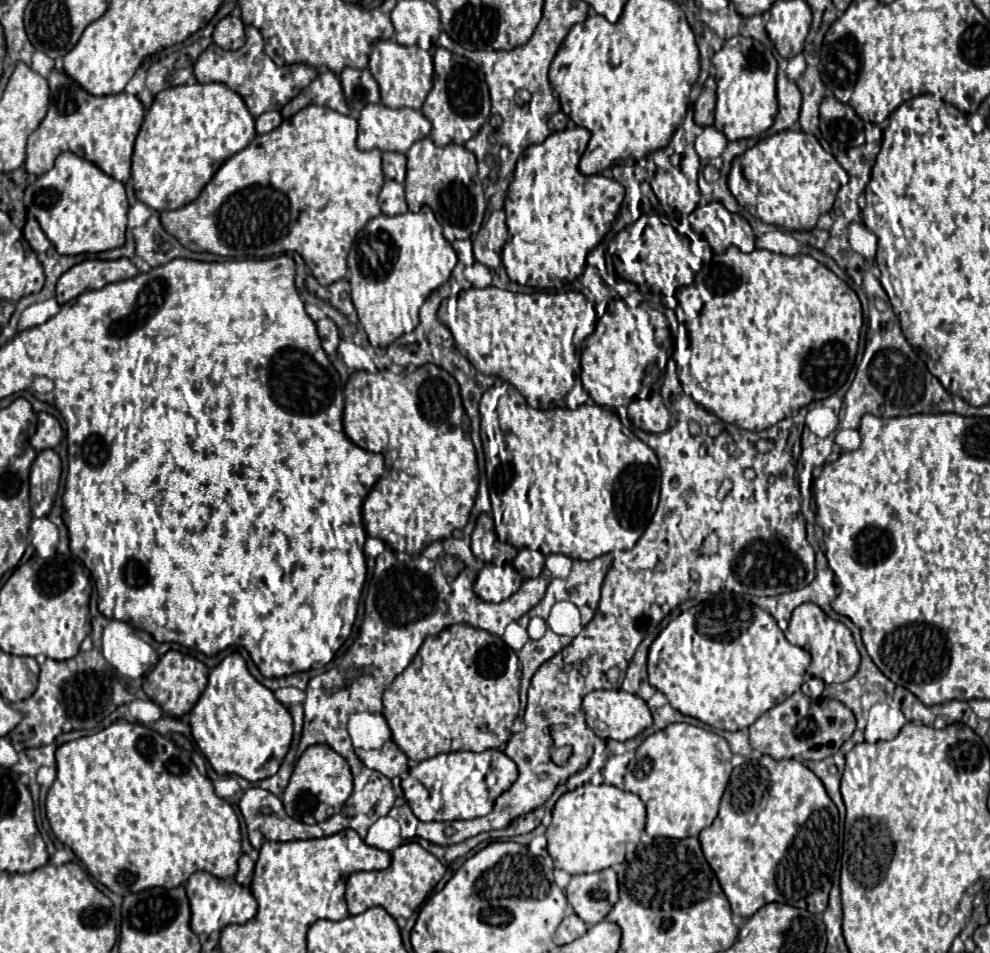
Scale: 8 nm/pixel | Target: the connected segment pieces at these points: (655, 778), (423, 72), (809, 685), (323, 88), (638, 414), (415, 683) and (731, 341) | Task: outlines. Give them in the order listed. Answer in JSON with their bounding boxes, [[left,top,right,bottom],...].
[[624,724,732,840],[370,40,434,110],[801,678,824,699],[280,72,350,118],[628,388,671,432],[382,624,520,762],[673,246,862,432]]

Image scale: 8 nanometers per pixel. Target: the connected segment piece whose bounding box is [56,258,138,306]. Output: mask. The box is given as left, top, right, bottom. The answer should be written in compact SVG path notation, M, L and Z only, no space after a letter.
M128 258L120 260L84 260L72 266L56 284L58 304L66 304L88 290L100 290L106 284L134 278L138 274L136 266Z

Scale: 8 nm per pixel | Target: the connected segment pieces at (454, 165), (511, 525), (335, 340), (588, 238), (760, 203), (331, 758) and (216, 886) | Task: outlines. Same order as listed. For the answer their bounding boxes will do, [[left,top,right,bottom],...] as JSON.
[[405,138,486,242],[479,378,660,560],[316,318,340,354],[502,126,624,290],[728,130,849,230],[282,744,352,824],[186,872,256,934]]

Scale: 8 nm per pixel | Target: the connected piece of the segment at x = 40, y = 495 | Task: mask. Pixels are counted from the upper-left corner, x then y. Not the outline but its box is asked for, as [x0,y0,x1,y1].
[30,450,60,518]

